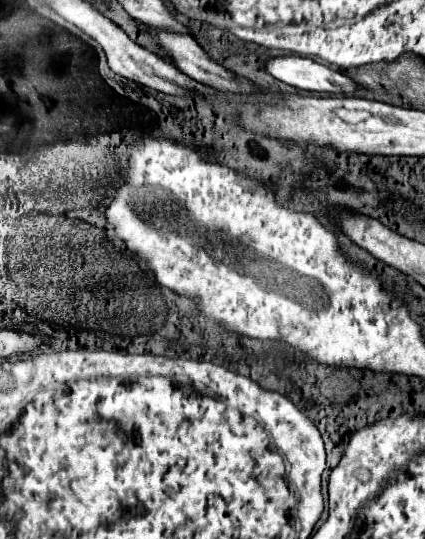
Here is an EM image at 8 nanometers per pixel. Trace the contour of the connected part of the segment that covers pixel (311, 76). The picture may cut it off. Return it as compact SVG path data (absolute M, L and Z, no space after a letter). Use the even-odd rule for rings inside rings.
M279 55L265 63L265 71L291 87L321 93L353 93L357 85L341 71L333 71L313 59L299 55Z

